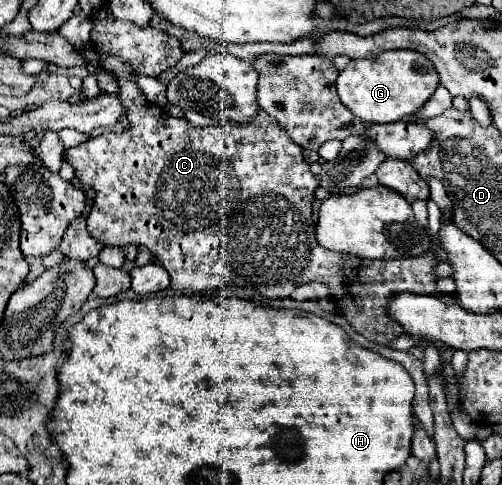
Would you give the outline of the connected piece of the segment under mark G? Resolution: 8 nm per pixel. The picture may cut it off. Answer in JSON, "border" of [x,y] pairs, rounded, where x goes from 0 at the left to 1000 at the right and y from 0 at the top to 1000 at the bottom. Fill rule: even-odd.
{"border":[[[769,103],[741,124],[697,124],[673,153],[669,186],[681,214],[721,252],[769,256],[829,235],[873,173],[873,153],[849,115],[821,103]]]}

